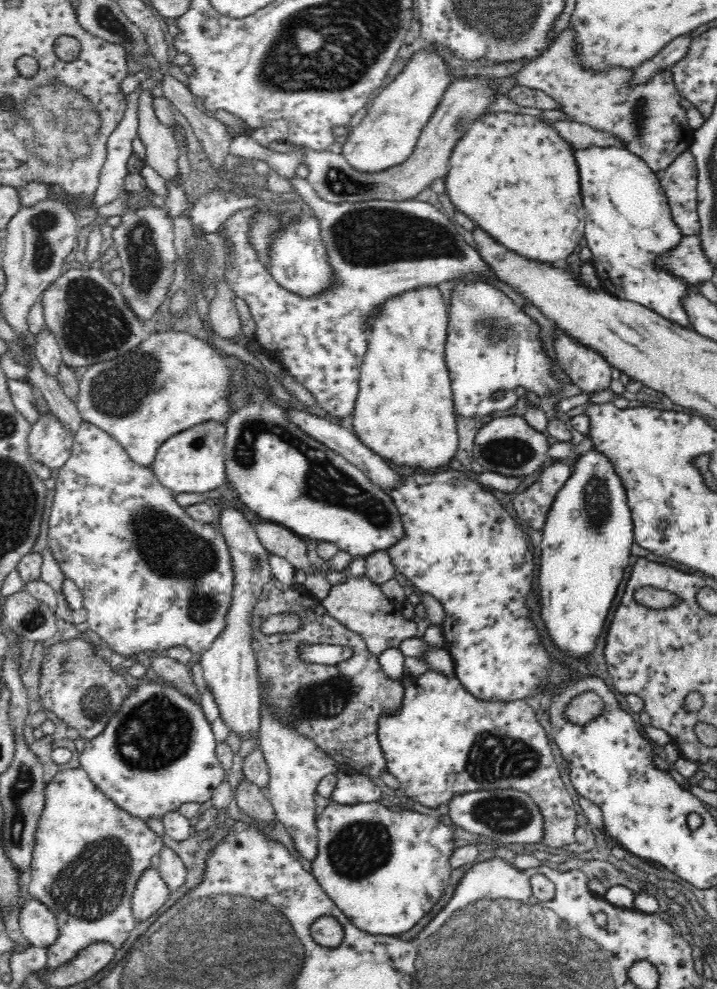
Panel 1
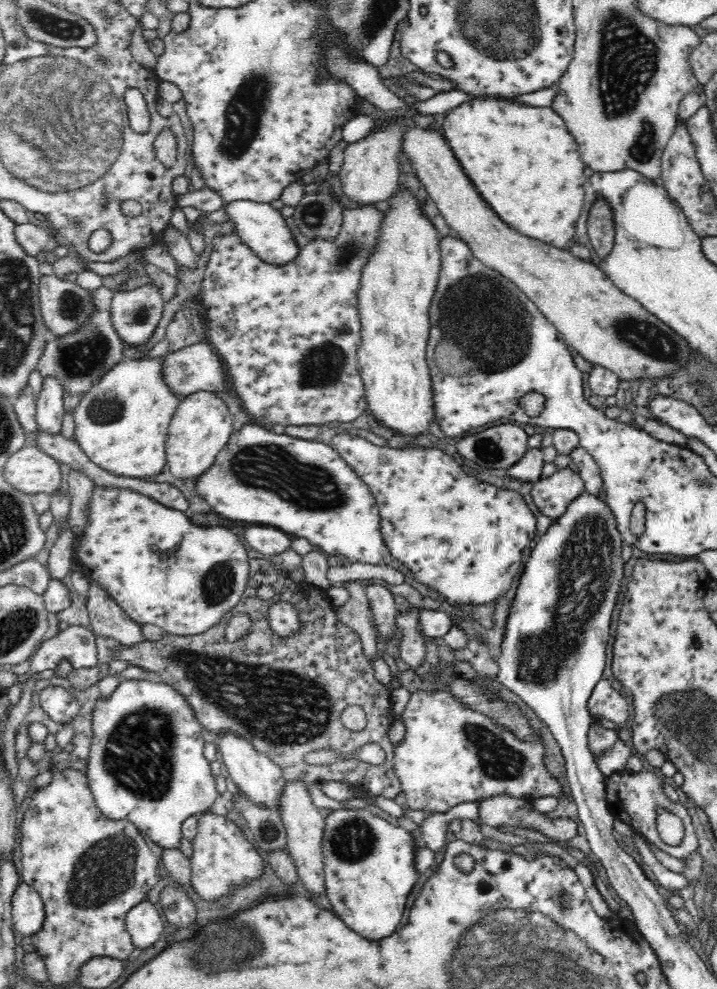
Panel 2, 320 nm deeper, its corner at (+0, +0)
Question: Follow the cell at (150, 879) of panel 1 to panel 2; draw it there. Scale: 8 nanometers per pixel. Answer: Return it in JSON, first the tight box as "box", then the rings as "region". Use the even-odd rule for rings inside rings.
{"box":[125,899,163,949],"region":[[[148,899],[138,901],[126,914],[125,927],[136,948],[142,949],[154,944],[163,933],[163,922],[156,904]]]}

